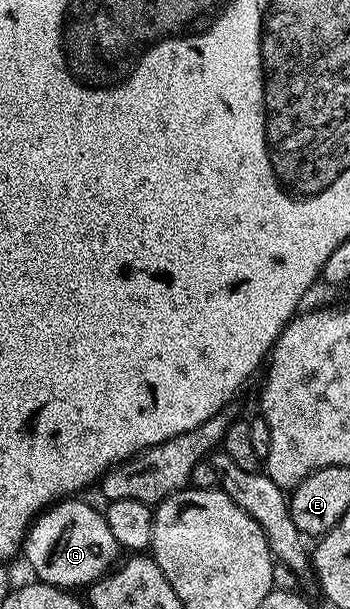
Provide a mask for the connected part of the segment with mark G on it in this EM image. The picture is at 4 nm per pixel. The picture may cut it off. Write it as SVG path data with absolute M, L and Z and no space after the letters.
M84 499L55 502L38 514L36 520L28 526L24 534L22 557L28 560L37 582L59 589L80 591L93 585L98 578L105 577L117 564L122 550L103 512L80 500Z

